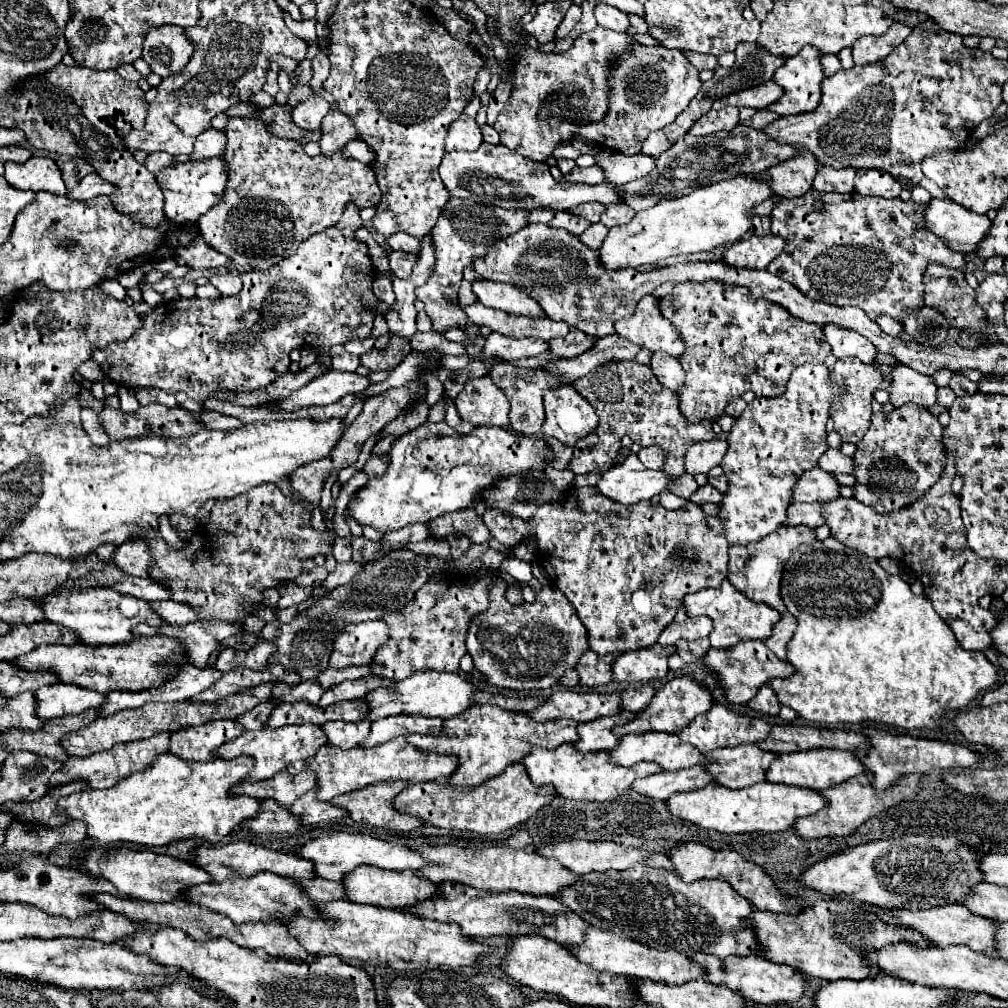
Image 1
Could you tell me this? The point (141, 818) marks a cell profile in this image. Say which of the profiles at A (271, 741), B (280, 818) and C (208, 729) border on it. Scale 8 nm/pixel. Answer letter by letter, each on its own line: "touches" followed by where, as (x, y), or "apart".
A: touches (238, 757)
B: touches (254, 817)
C: touches (191, 759)

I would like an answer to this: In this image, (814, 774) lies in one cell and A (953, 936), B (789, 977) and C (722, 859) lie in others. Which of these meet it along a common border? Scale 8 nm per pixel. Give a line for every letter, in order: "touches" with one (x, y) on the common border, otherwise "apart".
A: apart
B: apart
C: apart

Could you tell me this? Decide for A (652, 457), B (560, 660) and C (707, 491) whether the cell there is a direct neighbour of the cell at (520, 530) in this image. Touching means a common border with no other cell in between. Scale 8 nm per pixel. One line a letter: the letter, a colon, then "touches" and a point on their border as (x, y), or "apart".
A: apart
B: touches (575, 612)
C: touches (695, 502)

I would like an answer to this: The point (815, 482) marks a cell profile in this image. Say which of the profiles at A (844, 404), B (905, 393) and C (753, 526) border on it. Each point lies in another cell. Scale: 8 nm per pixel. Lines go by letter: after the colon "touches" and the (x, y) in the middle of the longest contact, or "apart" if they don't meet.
A: apart
B: apart
C: touches (797, 482)

